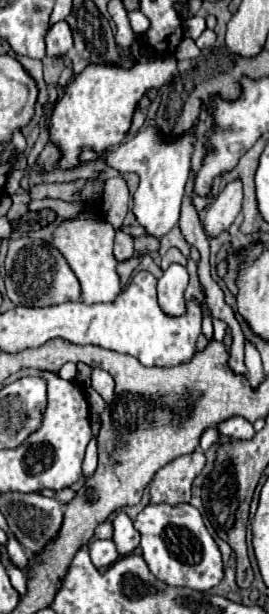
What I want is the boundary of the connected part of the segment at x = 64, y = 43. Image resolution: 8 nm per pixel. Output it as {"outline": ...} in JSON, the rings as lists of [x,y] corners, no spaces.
{"outline":[[[65,20],[57,22],[45,36],[45,44],[47,44],[47,56],[57,58],[66,55],[73,48],[73,35],[69,24]]]}

